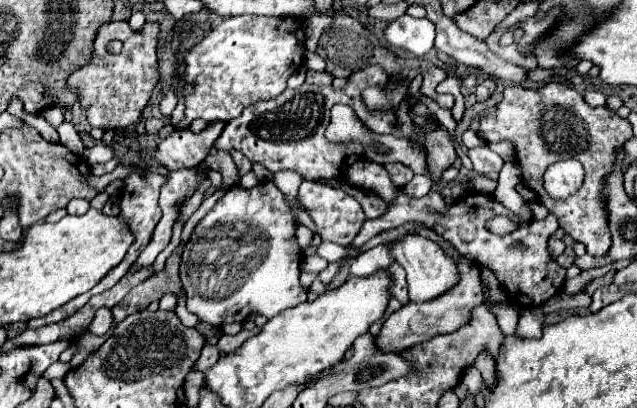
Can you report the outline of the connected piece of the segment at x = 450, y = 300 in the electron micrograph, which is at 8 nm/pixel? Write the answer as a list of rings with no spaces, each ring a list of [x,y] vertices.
[[[423,227],[413,230],[411,233],[436,240],[444,248],[444,252],[454,260],[454,264],[458,266],[460,280],[458,280],[456,286],[452,286],[448,292],[444,292],[444,296],[438,296],[436,300],[428,300],[428,302],[422,302],[422,304],[420,302],[408,302],[398,312],[394,312],[384,322],[380,334],[376,336],[376,344],[384,350],[404,350],[404,348],[410,348],[412,344],[422,344],[424,340],[432,340],[432,336],[456,332],[456,328],[462,328],[464,324],[468,324],[468,320],[472,320],[472,310],[476,306],[484,304],[480,270],[478,270],[476,264],[472,264],[472,260],[466,260],[466,256],[460,256],[456,248],[452,248],[452,244],[448,244],[443,237],[432,230]]]

